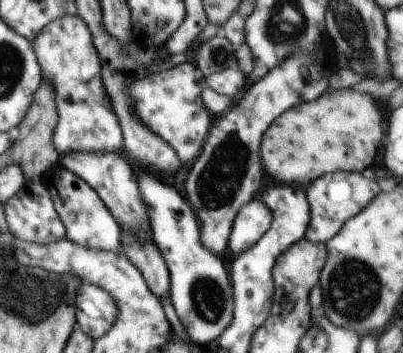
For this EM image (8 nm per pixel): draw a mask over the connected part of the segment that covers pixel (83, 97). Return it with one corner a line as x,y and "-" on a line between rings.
63,16
48,23
32,44
42,69
42,77
54,89
58,122
53,143
59,157
70,151
123,151
121,119
115,111
114,99
105,89
99,54
91,32
81,16

